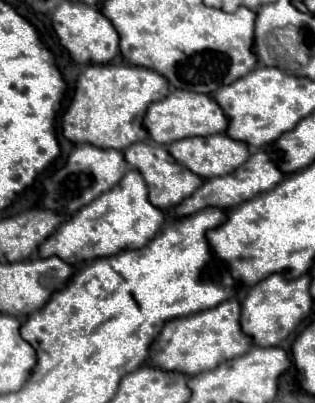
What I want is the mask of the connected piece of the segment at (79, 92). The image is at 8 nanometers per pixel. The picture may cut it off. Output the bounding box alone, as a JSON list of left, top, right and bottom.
[63,64,169,150]

